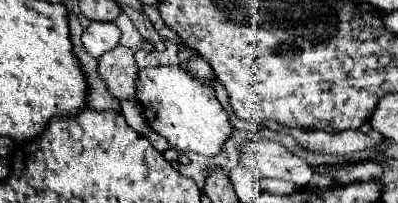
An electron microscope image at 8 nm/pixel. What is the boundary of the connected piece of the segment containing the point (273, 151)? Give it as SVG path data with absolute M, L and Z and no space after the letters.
M247 142L241 146L241 158L243 166L257 170L265 178L279 178L305 186L313 176L313 168L299 156L285 150L279 142Z

